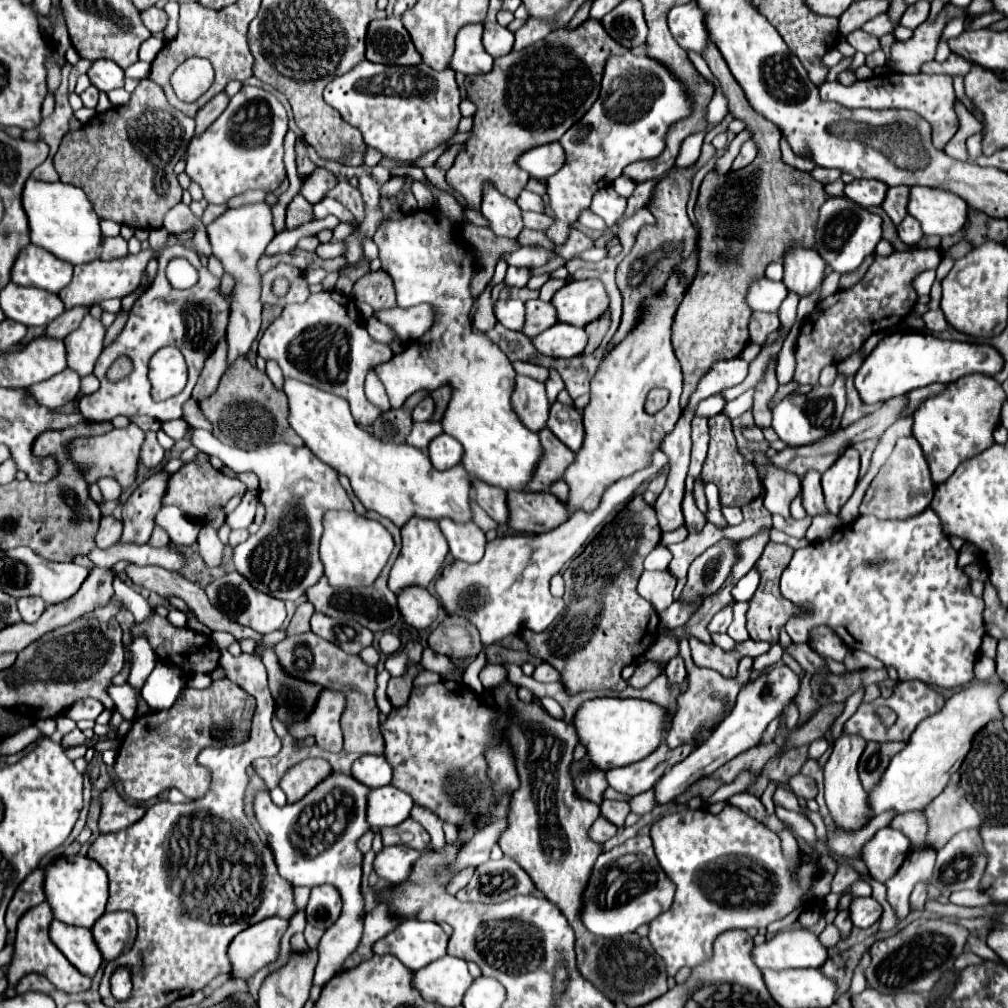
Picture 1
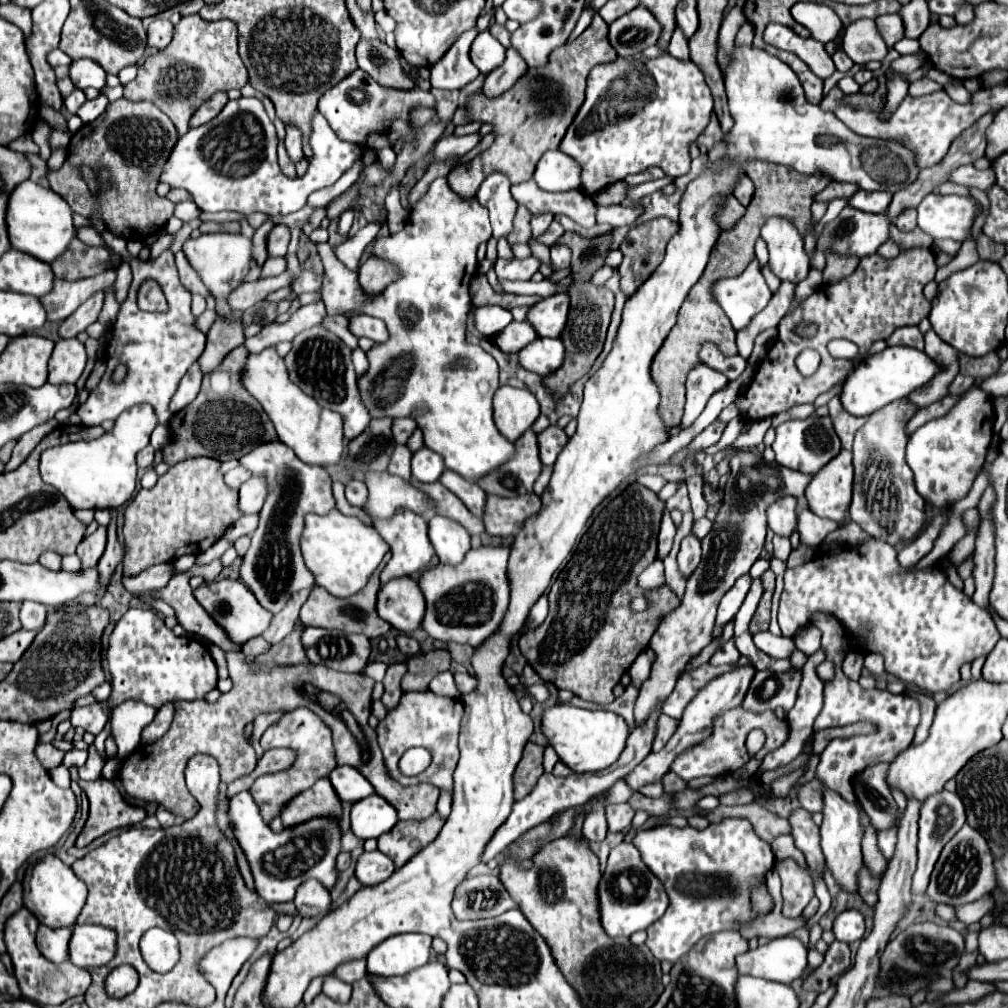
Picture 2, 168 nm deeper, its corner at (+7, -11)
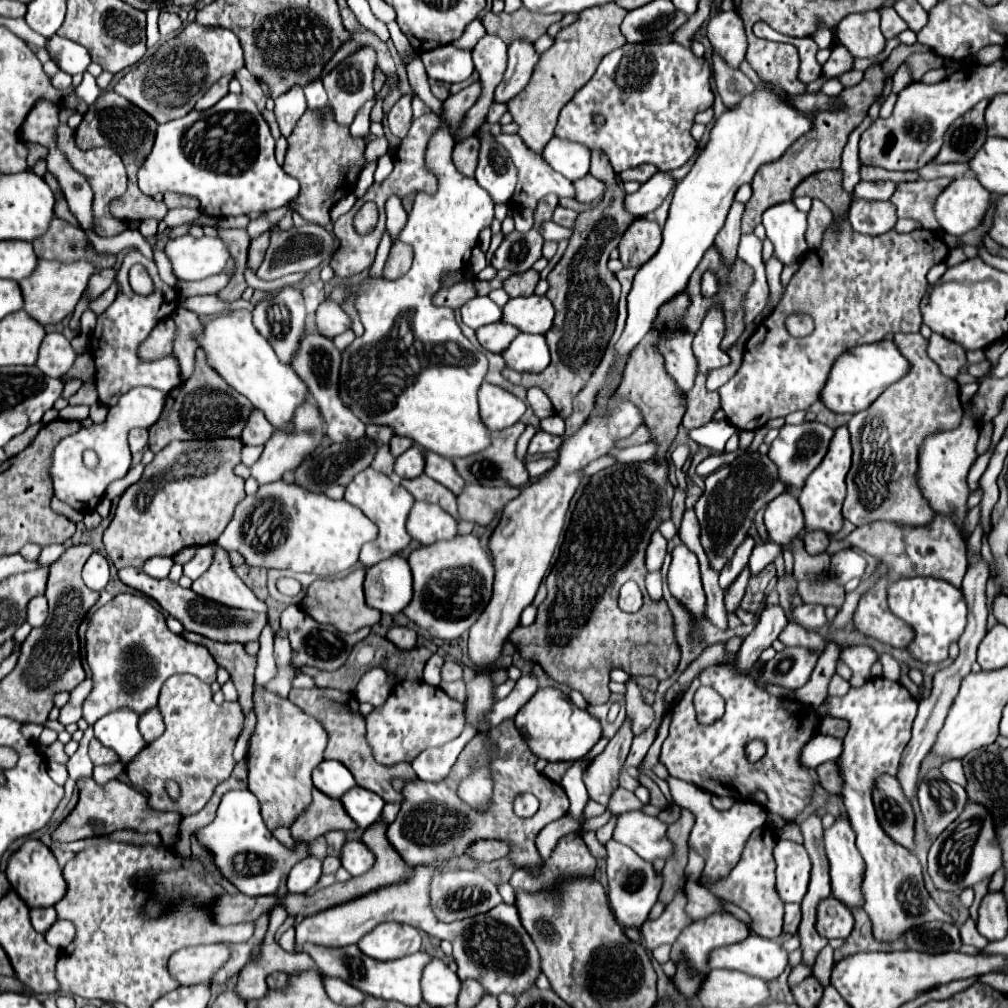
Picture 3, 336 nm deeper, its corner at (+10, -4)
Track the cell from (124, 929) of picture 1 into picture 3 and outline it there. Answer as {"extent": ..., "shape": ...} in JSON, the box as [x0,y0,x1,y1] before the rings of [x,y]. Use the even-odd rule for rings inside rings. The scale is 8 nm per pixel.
{"extent":[44,921,76,949],"shape":[[[56,921],[44,937],[46,937],[46,941],[52,947],[62,949],[62,947],[68,947],[74,941],[74,935],[76,935],[74,923],[70,923],[70,921]]]}

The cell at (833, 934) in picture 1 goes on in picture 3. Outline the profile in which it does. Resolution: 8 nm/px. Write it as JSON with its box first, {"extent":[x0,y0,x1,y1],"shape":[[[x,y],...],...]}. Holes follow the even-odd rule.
{"extent":[788,963,812,985],"shape":[[[800,963],[800,965],[792,967],[792,971],[790,971],[790,975],[788,975],[788,983],[790,983],[790,985],[800,983],[800,979],[806,979],[806,975],[810,975],[810,971],[812,971],[812,969],[806,969],[806,963]]]}

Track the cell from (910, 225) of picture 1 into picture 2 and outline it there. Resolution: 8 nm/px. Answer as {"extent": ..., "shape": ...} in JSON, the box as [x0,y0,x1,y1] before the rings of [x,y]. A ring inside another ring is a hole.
{"extent":[895,208,917,232],"shape":[[[907,208],[903,210],[897,218],[895,218],[895,226],[901,232],[911,232],[917,228],[917,210],[915,208]]]}

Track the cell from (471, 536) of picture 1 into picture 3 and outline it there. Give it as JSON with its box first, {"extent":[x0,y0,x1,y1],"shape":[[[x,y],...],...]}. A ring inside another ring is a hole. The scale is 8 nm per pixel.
{"extent":[406,501,458,545],"shape":[[[416,501],[410,511],[406,529],[422,545],[432,545],[438,541],[454,539],[458,535],[458,521],[432,503]]]}

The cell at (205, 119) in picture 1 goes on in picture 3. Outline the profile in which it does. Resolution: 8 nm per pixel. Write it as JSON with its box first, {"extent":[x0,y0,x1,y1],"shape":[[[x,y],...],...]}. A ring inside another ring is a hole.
{"extent":[194,75,230,111],"shape":[[[226,75],[226,77],[222,77],[222,79],[218,79],[208,91],[206,91],[206,95],[196,103],[196,107],[194,109],[198,109],[198,111],[204,111],[204,109],[210,109],[212,105],[216,105],[222,97],[226,97],[226,93],[228,93],[228,83],[230,83],[230,75]]]}

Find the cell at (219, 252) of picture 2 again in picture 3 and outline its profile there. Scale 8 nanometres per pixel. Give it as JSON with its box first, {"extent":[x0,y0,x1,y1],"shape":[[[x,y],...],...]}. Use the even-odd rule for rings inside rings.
{"extent":[166,235,230,281],"shape":[[[182,235],[182,237],[170,239],[166,245],[166,255],[172,261],[176,279],[180,279],[180,281],[202,281],[210,275],[222,273],[226,263],[230,261],[230,251],[228,251],[226,243],[220,237],[208,237],[208,235],[198,237],[198,239],[194,239],[192,235]]]}

